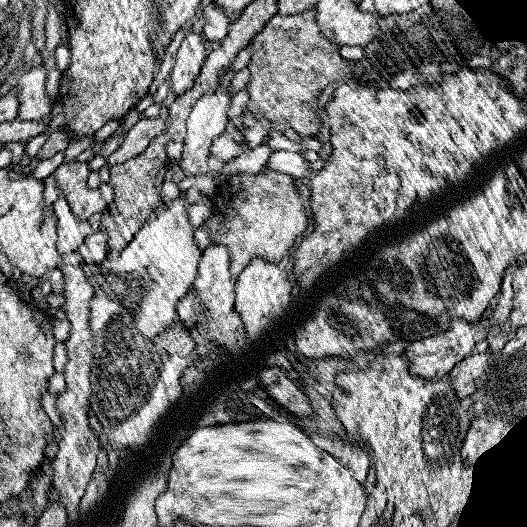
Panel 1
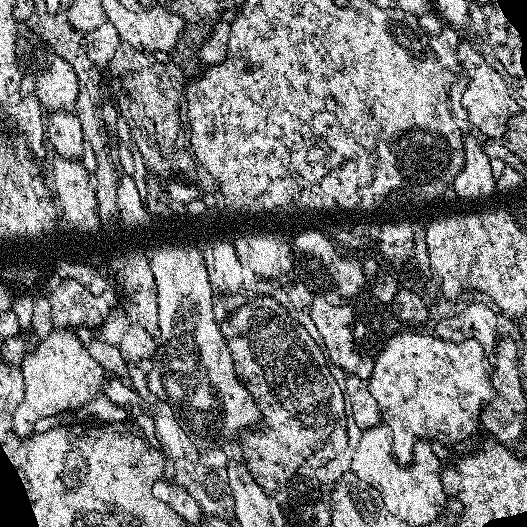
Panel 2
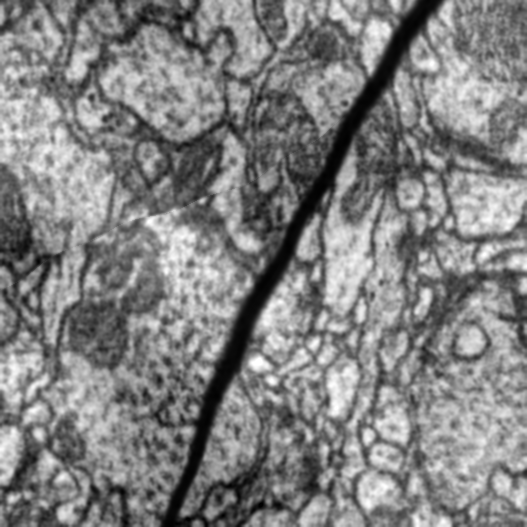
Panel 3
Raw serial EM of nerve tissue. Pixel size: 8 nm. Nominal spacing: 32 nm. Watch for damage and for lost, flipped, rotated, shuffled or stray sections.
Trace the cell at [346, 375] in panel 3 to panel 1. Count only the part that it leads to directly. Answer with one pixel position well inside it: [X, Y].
[205, 121]

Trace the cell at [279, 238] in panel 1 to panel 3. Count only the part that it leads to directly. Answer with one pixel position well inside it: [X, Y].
[275, 303]

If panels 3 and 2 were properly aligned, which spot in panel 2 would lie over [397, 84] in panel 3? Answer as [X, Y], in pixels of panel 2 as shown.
[187, 451]

